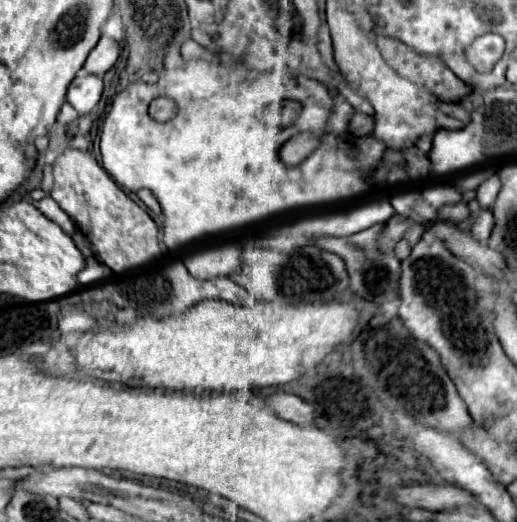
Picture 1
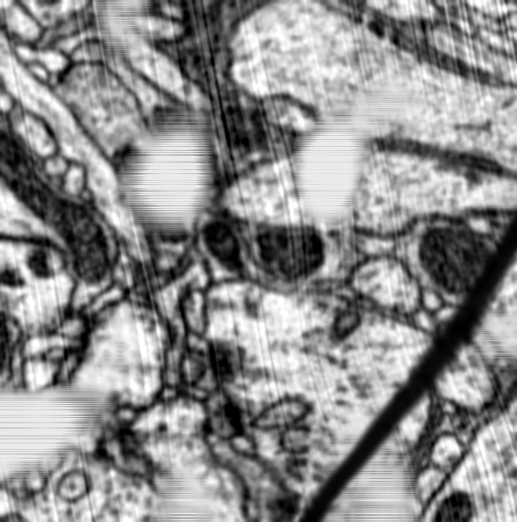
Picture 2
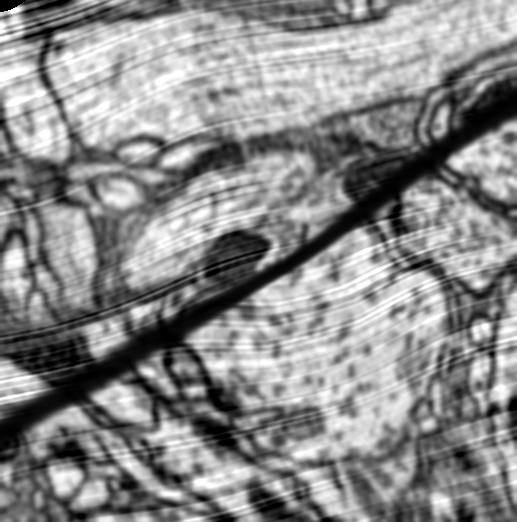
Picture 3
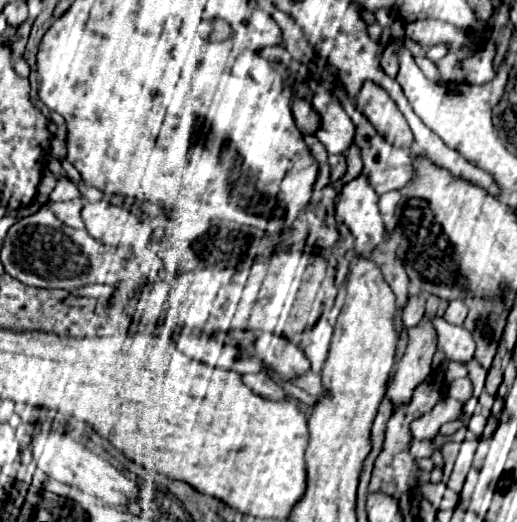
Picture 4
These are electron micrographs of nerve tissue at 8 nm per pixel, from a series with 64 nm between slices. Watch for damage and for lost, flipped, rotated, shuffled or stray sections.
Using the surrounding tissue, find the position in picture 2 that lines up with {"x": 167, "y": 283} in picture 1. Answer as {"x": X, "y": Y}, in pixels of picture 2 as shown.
{"x": 429, "y": 254}

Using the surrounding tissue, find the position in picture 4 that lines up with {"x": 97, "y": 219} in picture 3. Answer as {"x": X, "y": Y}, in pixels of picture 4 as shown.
{"x": 321, "y": 357}

